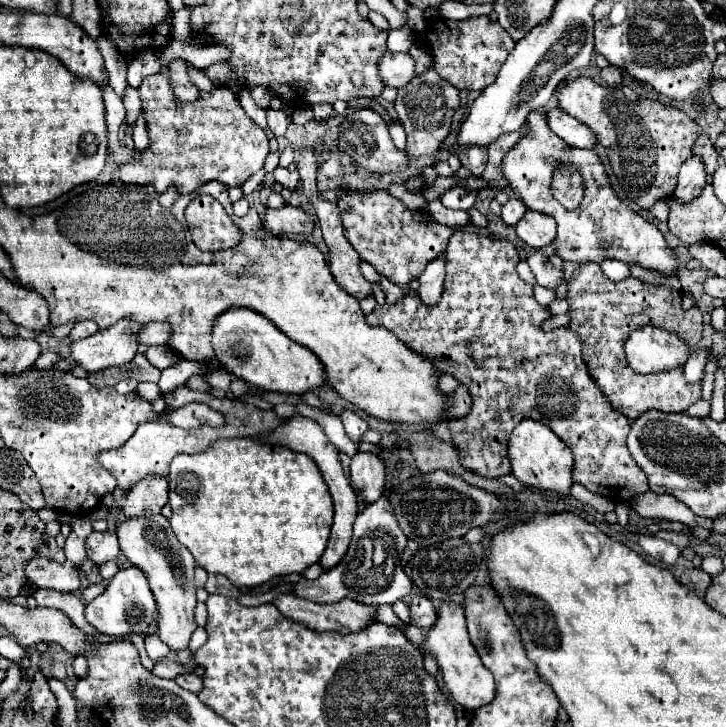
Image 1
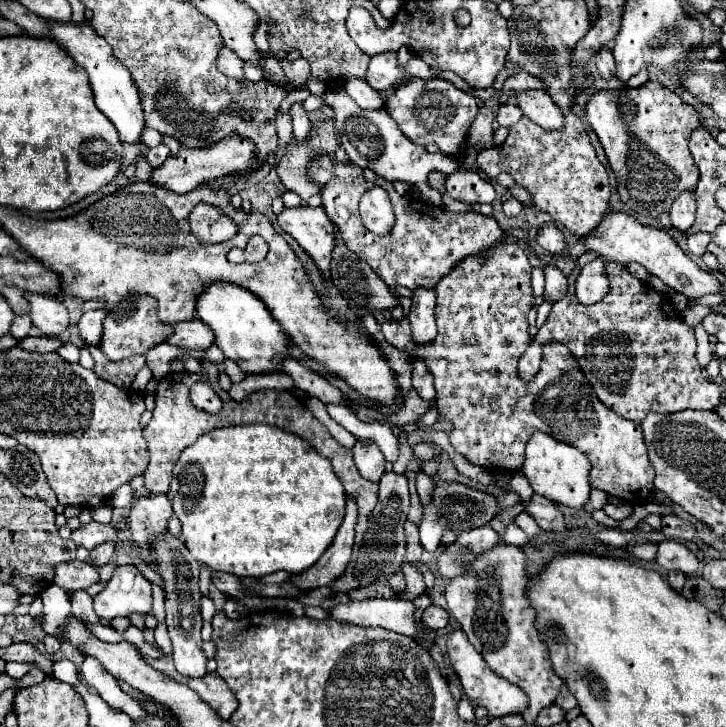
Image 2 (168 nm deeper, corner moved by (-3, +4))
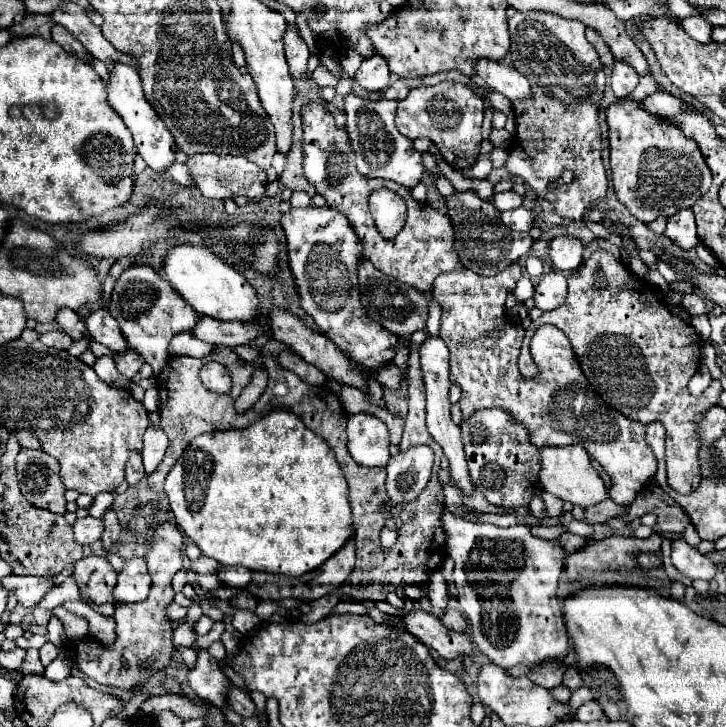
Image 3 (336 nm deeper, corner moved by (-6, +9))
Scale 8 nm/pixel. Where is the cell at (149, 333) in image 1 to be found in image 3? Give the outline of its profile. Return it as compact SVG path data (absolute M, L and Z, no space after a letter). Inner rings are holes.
M203 315L201 321L197 323L197 327L193 329L193 335L197 339L213 343L213 345L237 347L237 345L245 345L245 343L257 339L261 335L261 327L257 323L239 323L239 321L223 323L223 321Z

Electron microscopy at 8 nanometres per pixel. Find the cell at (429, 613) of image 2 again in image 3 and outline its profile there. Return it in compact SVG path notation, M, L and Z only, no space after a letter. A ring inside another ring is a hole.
M447 611L443 617L441 617L443 625L451 631L457 631L457 633L463 633L465 627L467 627L467 621L463 619L463 615L459 611Z

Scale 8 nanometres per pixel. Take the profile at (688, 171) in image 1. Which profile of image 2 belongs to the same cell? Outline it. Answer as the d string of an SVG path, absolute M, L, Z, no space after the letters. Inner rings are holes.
M688 190L688 192L682 192L672 208L670 208L670 218L672 218L672 226L678 228L680 232L688 230L694 222L694 214L696 214L696 196L694 196L694 190Z

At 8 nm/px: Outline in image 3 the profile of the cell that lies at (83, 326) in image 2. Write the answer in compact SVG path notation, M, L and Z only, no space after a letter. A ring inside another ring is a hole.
M99 309L93 315L89 315L87 327L89 327L91 337L97 343L109 347L111 351L125 353L131 349L131 347L127 347L127 341L123 339L123 333L119 331L119 323L111 317L111 313L107 309Z

